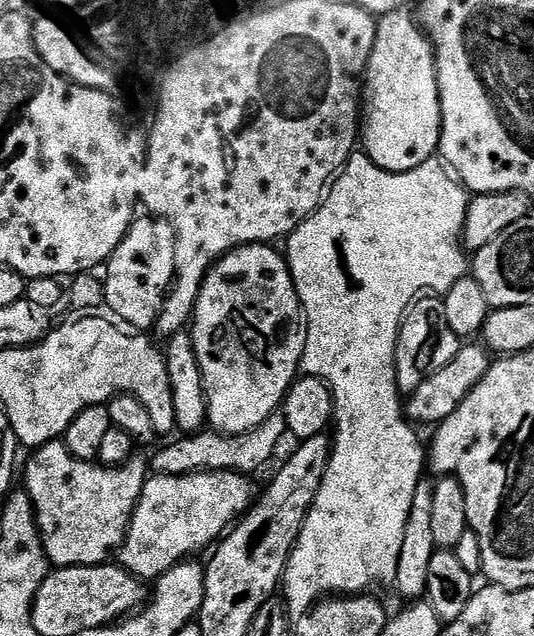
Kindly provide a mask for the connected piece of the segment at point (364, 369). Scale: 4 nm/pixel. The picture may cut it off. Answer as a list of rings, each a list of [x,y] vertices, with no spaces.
[[[356,150],[347,159],[347,167],[338,173],[333,187],[326,193],[322,204],[315,213],[295,227],[294,232],[286,237],[287,252],[285,259],[291,277],[295,279],[295,292],[299,302],[303,305],[305,323],[307,326],[307,341],[303,351],[302,371],[309,376],[315,376],[326,383],[328,388],[339,388],[343,392],[343,420],[351,424],[347,432],[359,432],[359,460],[343,460],[343,492],[339,492],[339,504],[316,504],[309,510],[307,521],[307,536],[299,536],[291,557],[287,559],[287,568],[283,571],[281,581],[281,596],[285,601],[288,613],[298,618],[310,612],[320,600],[332,594],[363,594],[368,590],[375,590],[378,584],[394,585],[397,574],[397,562],[401,558],[401,538],[405,538],[405,522],[409,518],[409,510],[413,506],[415,491],[419,489],[425,472],[425,448],[419,445],[419,436],[410,428],[408,417],[405,415],[405,404],[401,399],[399,379],[395,373],[395,347],[399,341],[399,327],[403,325],[403,318],[407,315],[412,304],[415,303],[422,288],[432,288],[432,293],[445,294],[460,280],[468,275],[469,256],[464,247],[464,224],[469,203],[469,193],[450,171],[438,159],[426,160],[408,172],[387,172],[378,168],[368,158],[366,152]]]

